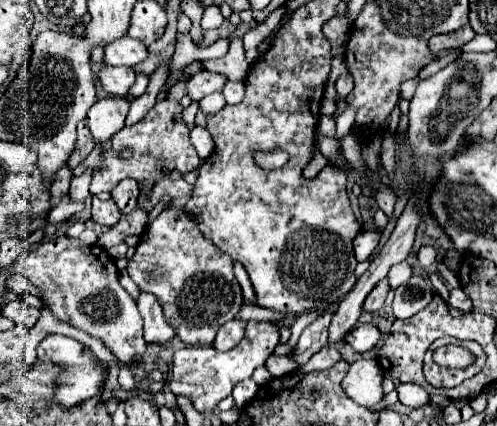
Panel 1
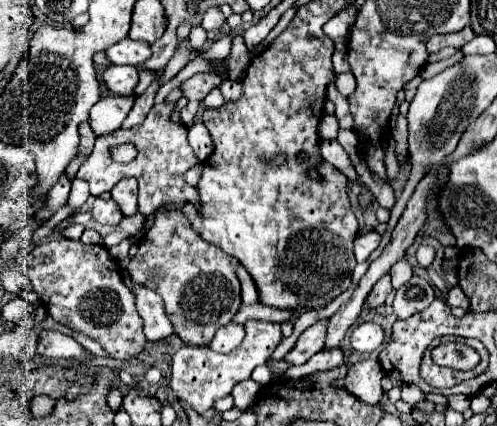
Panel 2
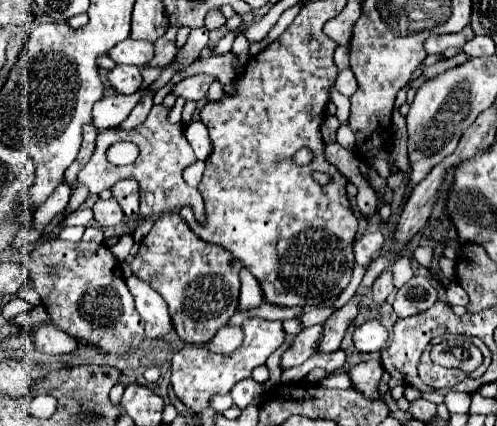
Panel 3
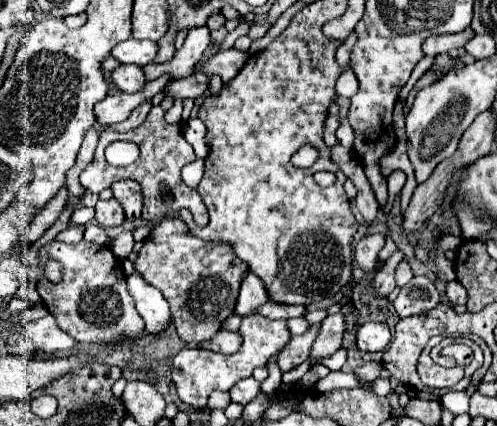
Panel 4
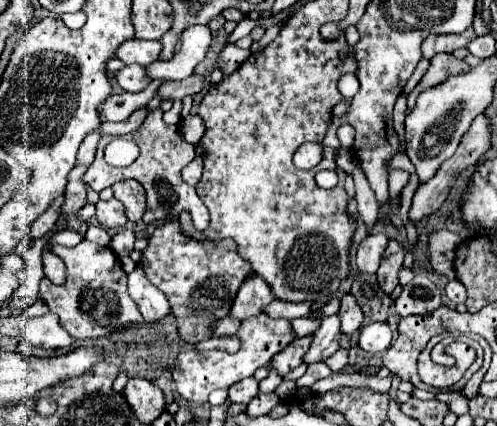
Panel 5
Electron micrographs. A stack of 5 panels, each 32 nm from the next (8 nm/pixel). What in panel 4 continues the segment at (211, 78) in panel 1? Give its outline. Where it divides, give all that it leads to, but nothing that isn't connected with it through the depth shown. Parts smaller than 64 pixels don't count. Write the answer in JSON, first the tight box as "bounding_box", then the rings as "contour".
{"bounding_box":[162,74,208,98],"contour":[[[192,74],[188,78],[182,78],[182,80],[170,80],[166,84],[166,88],[162,88],[162,92],[166,96],[172,96],[172,98],[198,98],[206,92],[208,88],[208,76],[206,74]]]}

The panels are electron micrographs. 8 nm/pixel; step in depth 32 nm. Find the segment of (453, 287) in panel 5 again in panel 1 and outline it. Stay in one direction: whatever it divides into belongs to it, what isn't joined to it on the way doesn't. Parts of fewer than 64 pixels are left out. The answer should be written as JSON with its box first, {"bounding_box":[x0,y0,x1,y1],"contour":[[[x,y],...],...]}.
{"bounding_box":[448,288,472,312],"contour":[[[460,288],[450,290],[448,306],[454,306],[454,308],[458,308],[458,310],[462,310],[462,312],[470,312],[470,310],[472,310],[472,302],[470,302],[470,298],[468,298]]]}

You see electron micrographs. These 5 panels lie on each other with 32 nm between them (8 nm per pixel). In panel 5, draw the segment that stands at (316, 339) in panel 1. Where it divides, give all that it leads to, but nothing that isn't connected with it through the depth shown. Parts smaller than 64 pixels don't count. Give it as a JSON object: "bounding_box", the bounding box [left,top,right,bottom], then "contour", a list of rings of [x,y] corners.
{"bounding_box":[268,336,312,376],"contour":[[[304,336],[304,338],[296,338],[292,344],[288,344],[284,348],[284,352],[276,354],[274,360],[268,364],[270,370],[276,370],[278,376],[286,376],[288,372],[292,372],[294,368],[298,368],[302,364],[302,358],[310,346],[310,340],[312,336]]]}

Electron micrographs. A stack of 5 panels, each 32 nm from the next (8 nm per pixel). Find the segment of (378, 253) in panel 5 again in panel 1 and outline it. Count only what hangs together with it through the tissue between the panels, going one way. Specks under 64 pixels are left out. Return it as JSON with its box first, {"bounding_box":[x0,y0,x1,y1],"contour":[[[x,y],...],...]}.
{"bounding_box":[354,230,380,262],"contour":[[[374,230],[360,232],[354,238],[354,254],[356,254],[356,260],[358,262],[368,260],[368,256],[378,248],[378,242],[380,242],[380,234],[378,232],[374,232]]]}

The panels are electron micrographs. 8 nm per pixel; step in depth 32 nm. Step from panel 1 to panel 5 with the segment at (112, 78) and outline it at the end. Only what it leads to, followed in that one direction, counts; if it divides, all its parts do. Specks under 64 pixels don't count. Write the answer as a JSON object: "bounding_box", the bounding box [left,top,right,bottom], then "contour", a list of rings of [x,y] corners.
{"bounding_box":[116,64,152,92],"contour":[[[132,64],[132,66],[124,66],[118,74],[116,74],[118,84],[126,90],[126,92],[140,92],[144,90],[152,78],[146,74],[144,68],[140,68],[140,64]]]}

